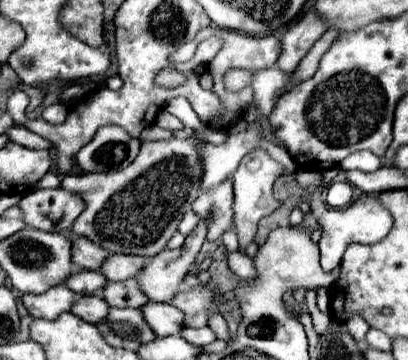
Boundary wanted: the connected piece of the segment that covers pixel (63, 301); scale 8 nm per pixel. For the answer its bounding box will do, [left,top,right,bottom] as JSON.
[22,284,76,320]

